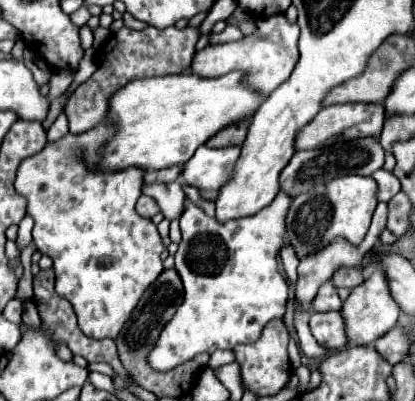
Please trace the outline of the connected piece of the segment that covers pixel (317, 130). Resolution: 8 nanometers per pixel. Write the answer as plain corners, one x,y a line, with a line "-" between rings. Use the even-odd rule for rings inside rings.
343,103
343,105
331,105
331,107
323,107
295,137
295,149
317,149
319,145
331,141
333,137
343,139
345,133
351,131
351,137
379,137
381,127
385,121
385,109
377,103
-
355,127
355,133
353,133

